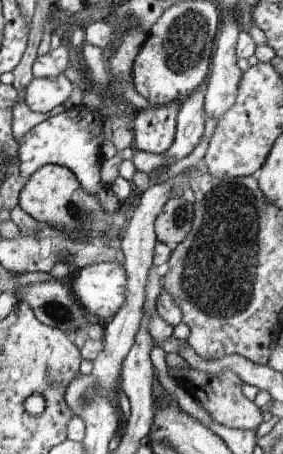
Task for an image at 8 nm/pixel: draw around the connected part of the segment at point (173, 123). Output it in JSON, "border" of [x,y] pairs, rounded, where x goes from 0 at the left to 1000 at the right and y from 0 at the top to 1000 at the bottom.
{"border":[[[629,222],[587,233],[495,242],[473,264],[473,317],[488,333],[572,341],[615,313],[625,286]]]}

